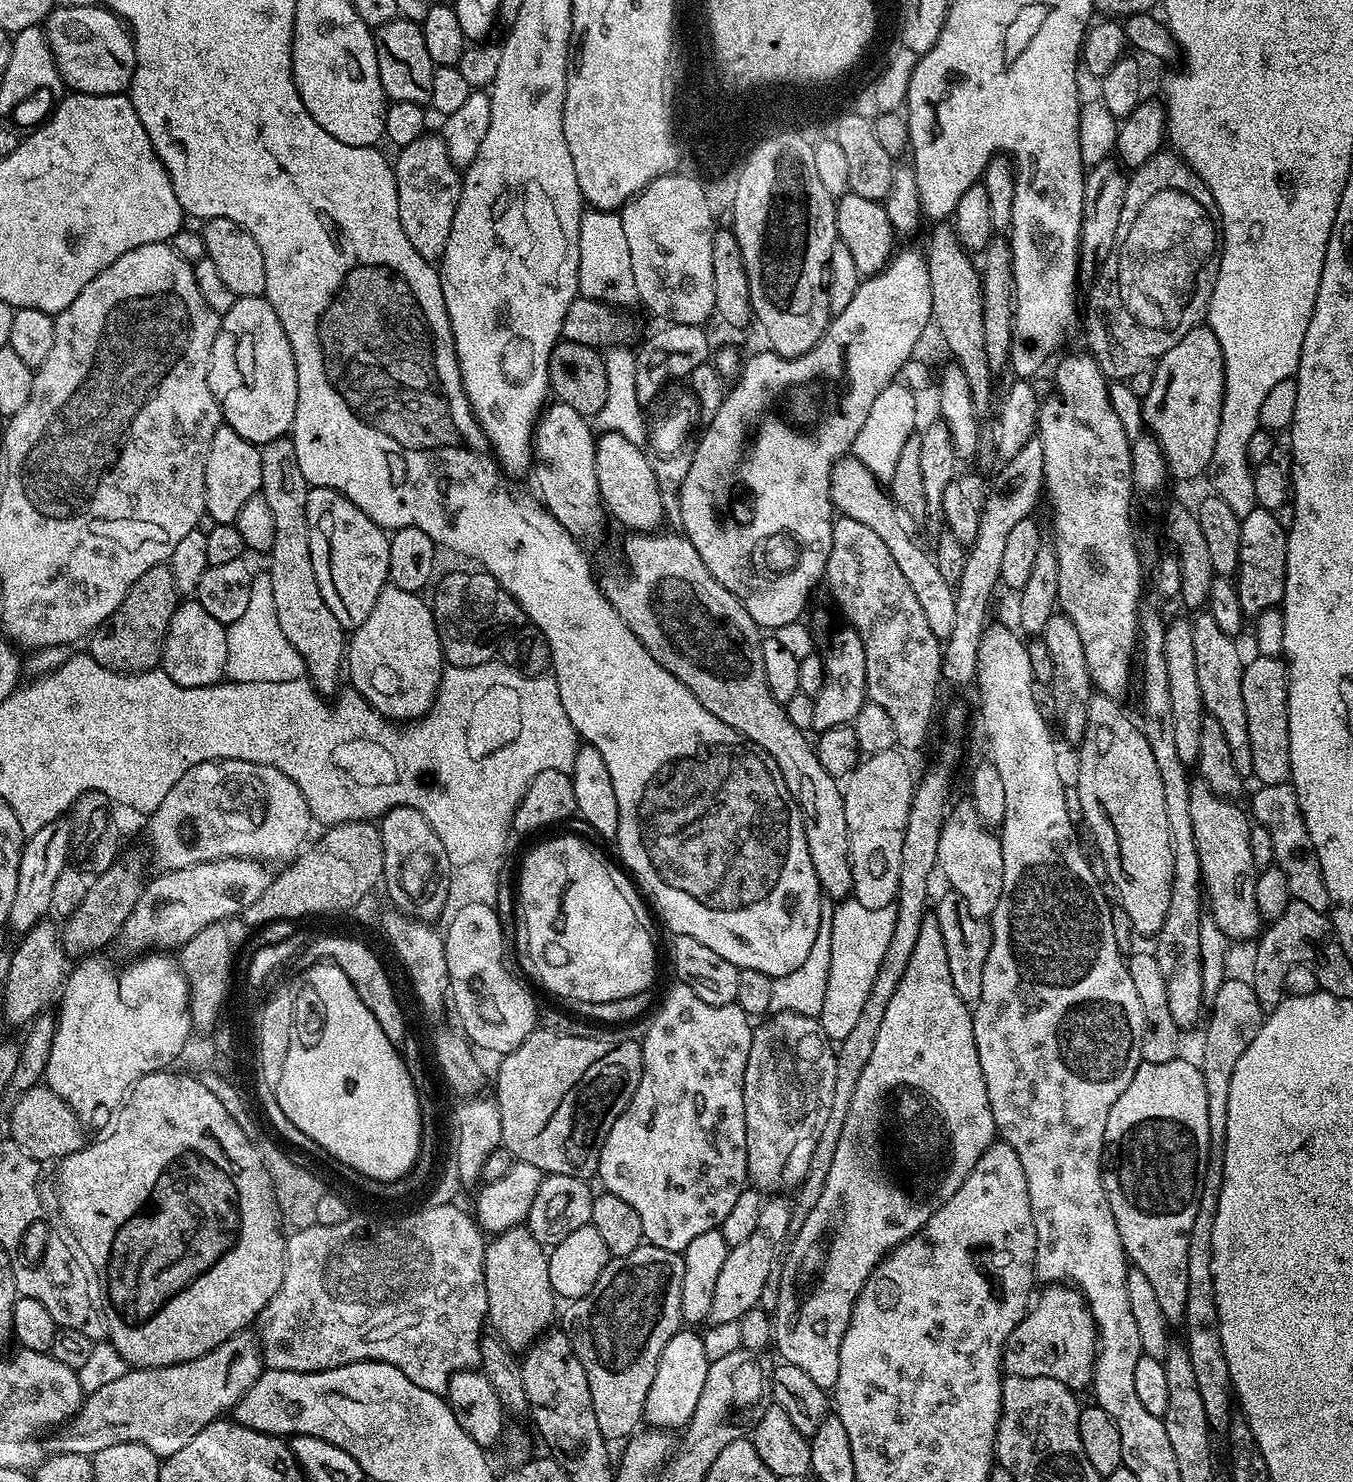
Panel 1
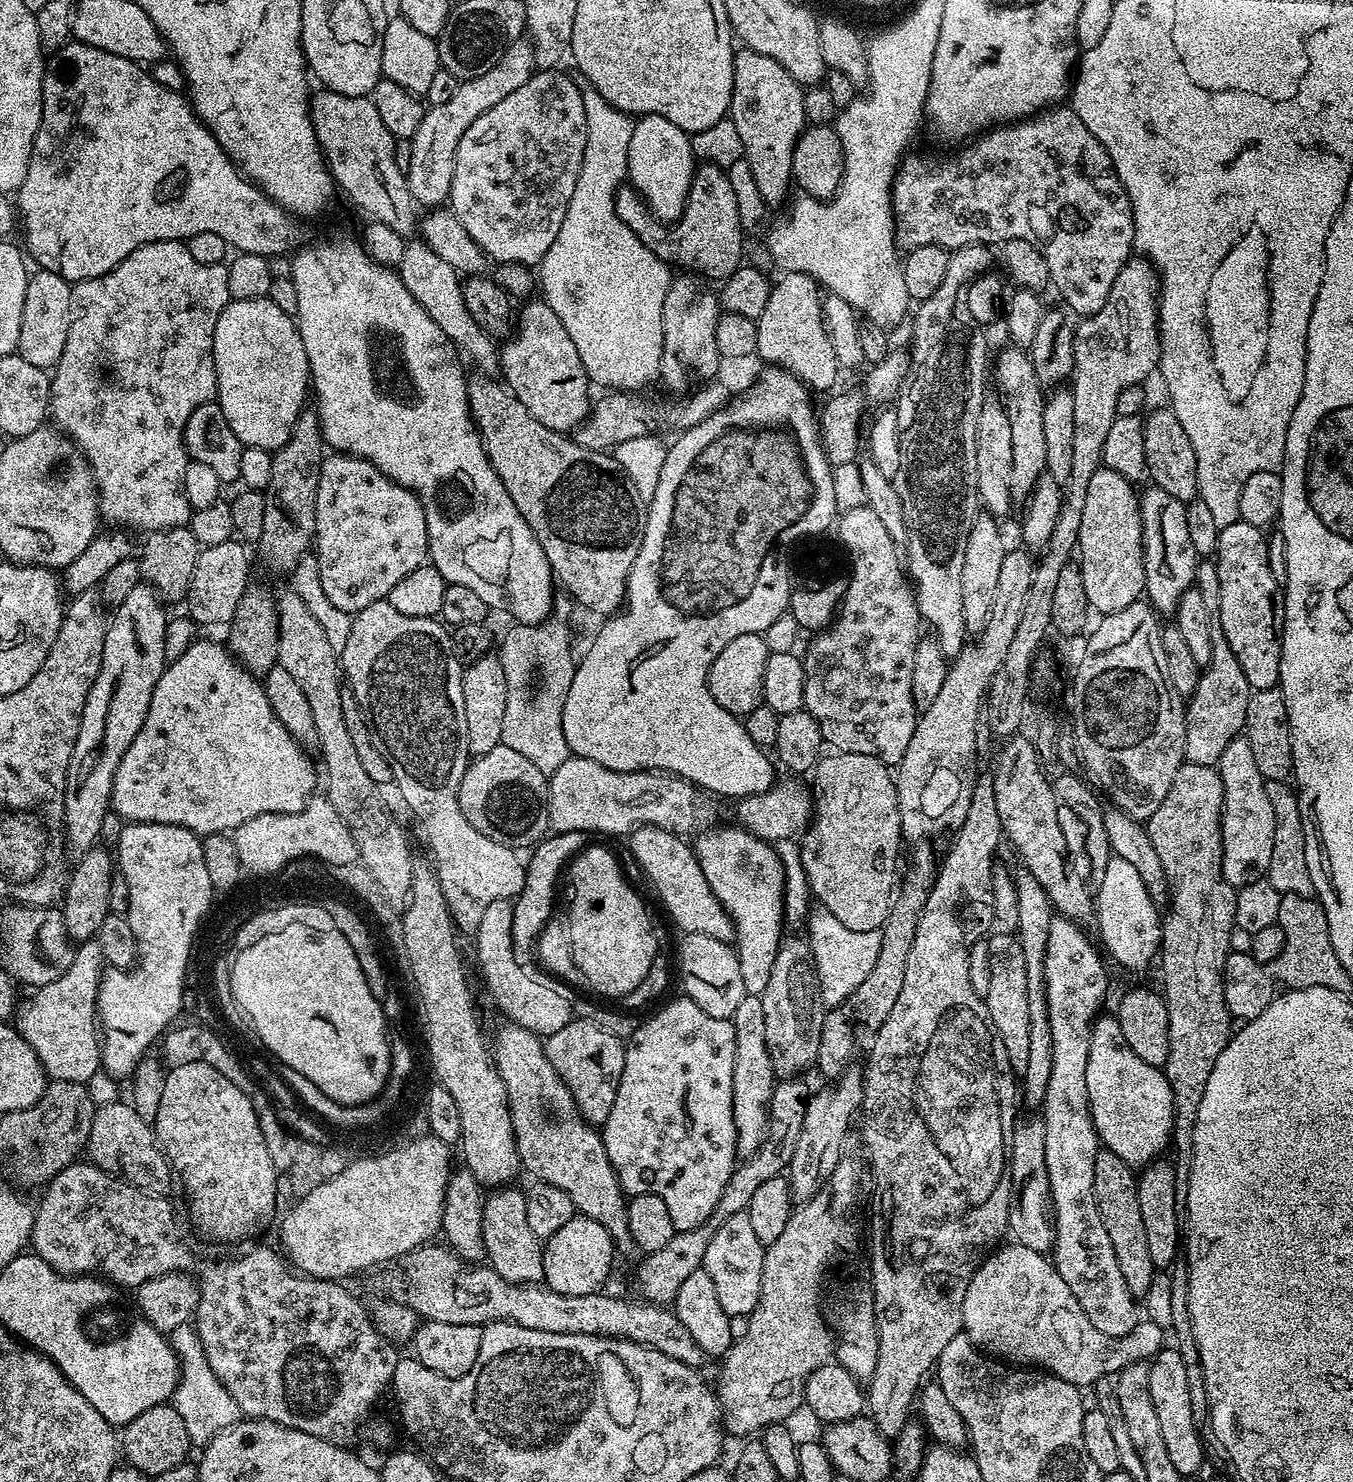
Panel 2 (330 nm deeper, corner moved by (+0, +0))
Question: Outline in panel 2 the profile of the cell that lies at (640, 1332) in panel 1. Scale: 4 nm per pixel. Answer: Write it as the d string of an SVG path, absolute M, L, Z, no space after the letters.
M780 1078L772 1087L772 1101L768 1107L768 1134L765 1136L762 1146L754 1150L754 1154L743 1157L737 1163L732 1172L730 1182L726 1190L722 1190L722 1198L718 1198L718 1206L714 1206L714 1214L702 1222L694 1230L676 1232L662 1250L654 1250L643 1257L644 1261L636 1268L636 1284L645 1301L653 1304L667 1305L675 1301L678 1294L678 1286L686 1282L687 1276L694 1274L706 1258L706 1246L710 1246L710 1238L730 1218L730 1214L747 1212L750 1198L758 1191L758 1186L770 1178L778 1178L785 1175L794 1158L794 1146L798 1146L798 1134L802 1134L802 1118L806 1118L806 1106L810 1099L810 1091L800 1078Z

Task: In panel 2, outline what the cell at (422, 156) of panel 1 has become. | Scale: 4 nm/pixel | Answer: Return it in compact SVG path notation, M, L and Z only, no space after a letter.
M524 38L518 39L508 47L506 54L502 54L494 70L486 70L486 74L478 74L478 78L462 80L457 92L444 105L431 106L425 111L422 126L418 126L416 133L410 137L410 170L406 173L408 189L417 205L440 206L449 199L458 142L462 142L462 134L470 130L470 122L474 122L478 114L490 110L490 106L498 106L506 94L518 90L518 86L524 85L535 71L537 66L531 43Z

